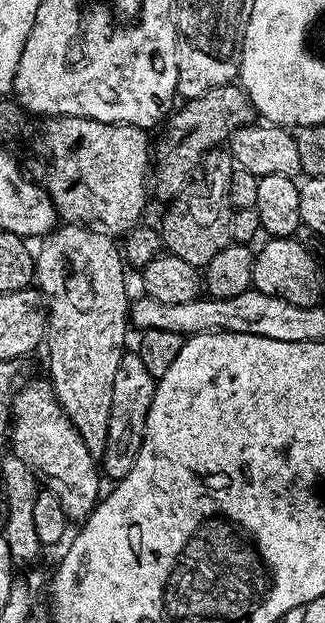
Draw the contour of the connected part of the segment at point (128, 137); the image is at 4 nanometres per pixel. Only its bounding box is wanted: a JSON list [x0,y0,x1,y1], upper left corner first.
[33,117,151,235]

